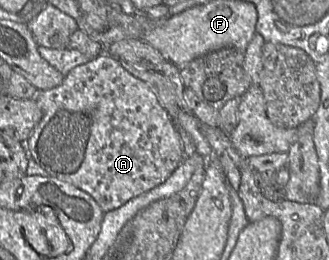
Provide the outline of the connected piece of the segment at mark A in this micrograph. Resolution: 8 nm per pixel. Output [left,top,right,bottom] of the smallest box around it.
[24,52,183,213]

